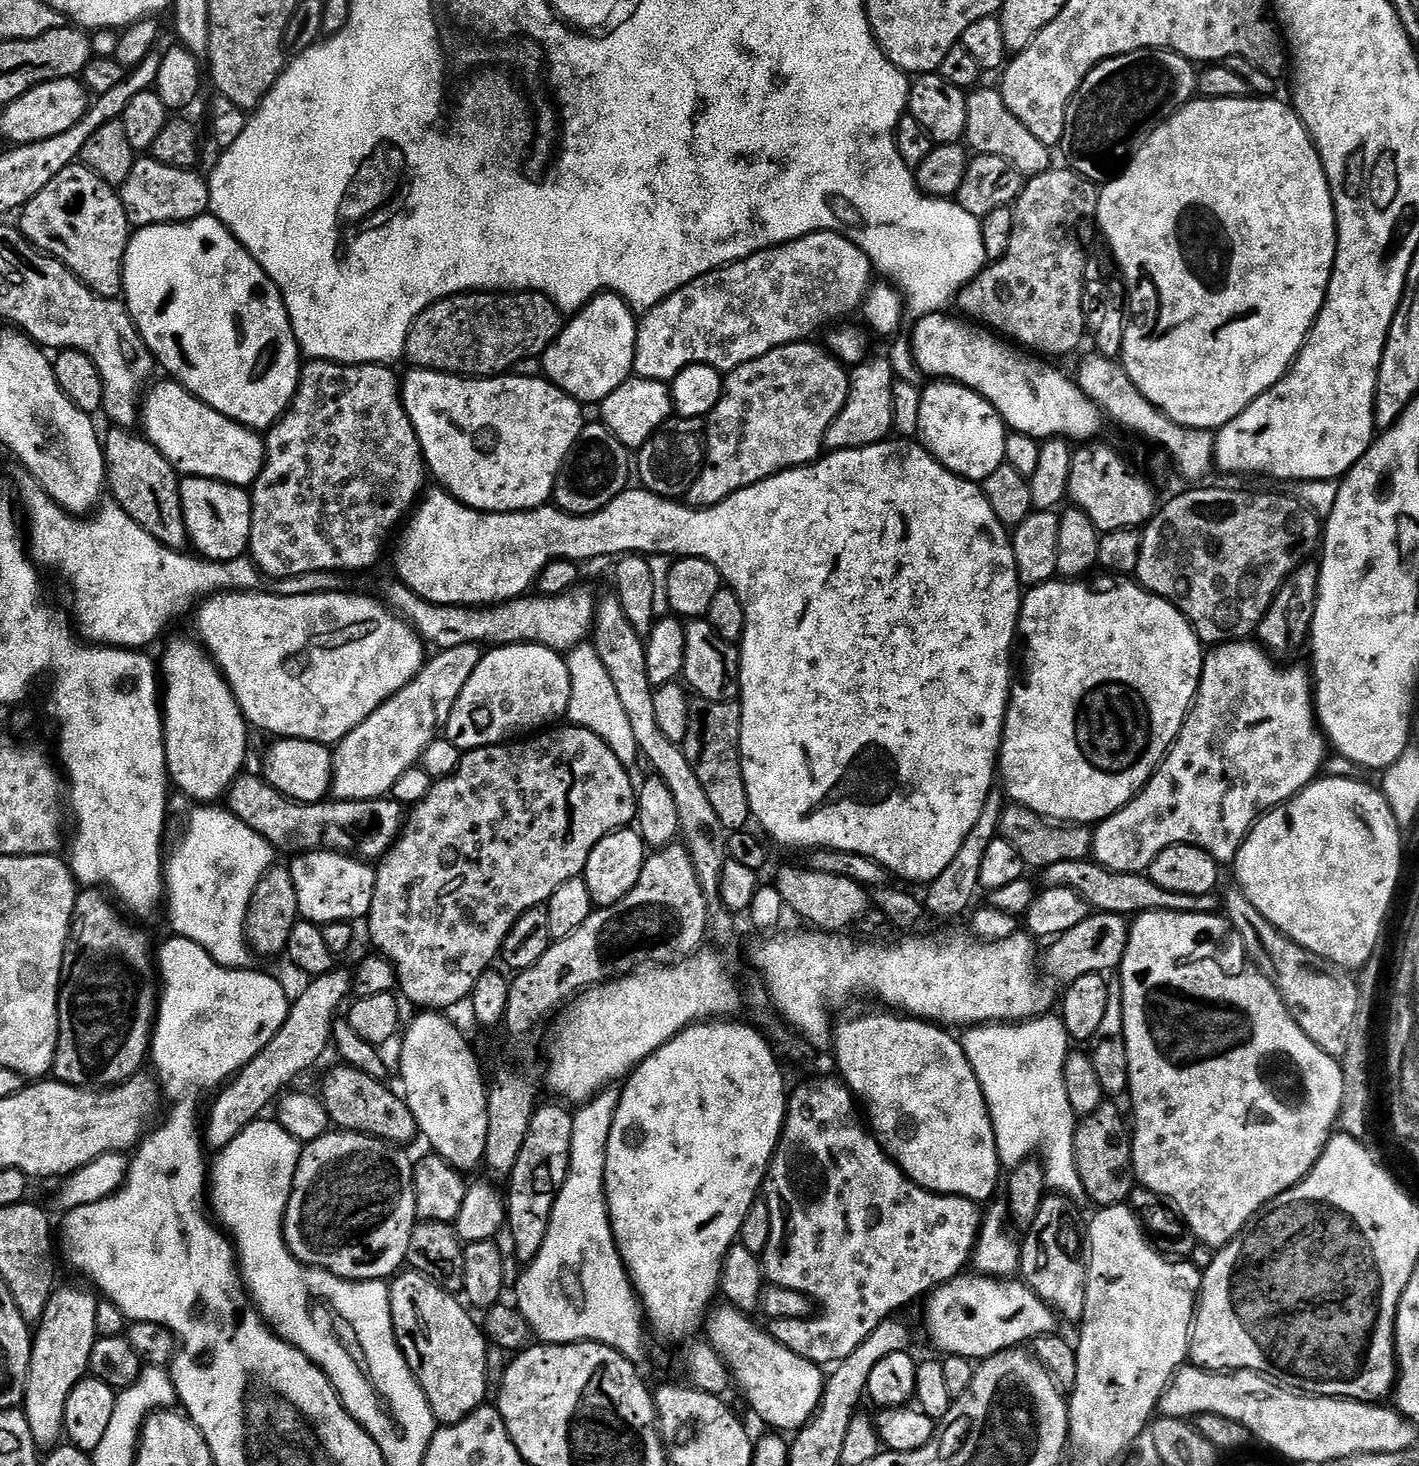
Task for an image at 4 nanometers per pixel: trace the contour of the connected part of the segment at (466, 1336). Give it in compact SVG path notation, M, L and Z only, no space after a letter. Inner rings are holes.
M404 1270L391 1281L388 1289L388 1305L392 1308L392 1331L395 1343L403 1352L404 1359L408 1362L408 1369L411 1370L428 1399L433 1417L441 1425L447 1426L466 1419L471 1412L475 1412L485 1403L484 1395L488 1392L490 1344L481 1325L477 1321L476 1324L472 1321L473 1313L457 1297L456 1301L450 1293L444 1291L448 1290L420 1272Z

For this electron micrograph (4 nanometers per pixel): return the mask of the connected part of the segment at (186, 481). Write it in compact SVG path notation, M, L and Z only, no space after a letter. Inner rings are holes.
M190 476L181 479L180 484L180 504L178 500L178 508L184 511L184 528L188 531L190 539L196 543L196 548L201 557L206 560L238 560L248 552L248 543L250 542L250 534L252 533L252 513L254 511L254 500L251 495L243 488L237 488L235 484L224 484L221 480L207 480L201 476Z

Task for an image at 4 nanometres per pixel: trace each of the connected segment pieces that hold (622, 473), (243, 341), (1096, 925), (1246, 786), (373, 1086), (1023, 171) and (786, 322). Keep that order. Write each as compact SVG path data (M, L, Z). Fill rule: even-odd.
M585 423L574 449L576 472L569 474L568 488L577 496L577 500L576 504L567 505L566 508L572 516L591 516L592 513L599 512L630 484L628 480L629 449L625 448L623 442L609 428L605 428L603 423L595 423Z
M205 214L194 220L186 220L183 224L151 224L145 228L136 228L128 237L128 249L124 255L124 274L122 277L122 303L128 310L129 316L136 323L136 329L144 344L152 353L155 363L165 368L167 375L176 383L181 384L187 392L192 393L206 406L210 406L218 414L243 424L253 430L268 430L287 412L296 397L296 387L300 384L302 353L296 345L296 335L292 333L292 324L288 321L288 311L268 279L260 264L233 238L228 227L215 216Z
M1096 912L1078 922L1069 932L1061 932L1051 941L1052 949L1044 956L1044 964L1048 972L1056 980L1071 982L1086 974L1108 974L1115 969L1128 945L1128 930L1130 924L1123 915L1113 912Z
M1229 642L1213 647L1205 655L1204 673L1200 675L1200 686L1196 689L1192 709L1188 712L1188 717L1184 719L1182 730L1177 734L1176 741L1172 743L1167 756L1160 761L1159 768L1150 777L1144 789L1125 808L1118 809L1113 816L1095 825L1090 856L1100 867L1107 868L1109 872L1143 873L1152 865L1156 855L1169 848L1171 844L1193 844L1195 848L1206 850L1218 862L1235 861L1236 851L1240 849L1241 842L1252 831L1252 825L1260 819L1261 815L1271 809L1279 808L1281 804L1291 800L1297 792L1321 775L1320 767L1324 764L1326 737L1323 731L1318 729L1314 711L1314 684L1309 673L1305 669L1303 672L1300 668L1276 669L1276 664L1267 651L1261 647L1255 648L1254 645L1248 643L1252 642Z
M351 1066L332 1068L320 1080L318 1099L324 1105L328 1119L337 1129L346 1132L362 1132L375 1136L389 1145L408 1144L418 1136L416 1119L408 1103L396 1095L387 1083L379 1084L375 1075L361 1072Z
M977 87L967 93L968 109L966 110L964 132L967 147L973 153L981 156L1002 158L1007 164L1017 168L1021 176L1025 178L1047 172L1054 164L1053 153L1050 149L1042 142L1038 142L1038 138L1034 138L1034 134L1030 134L1030 130L1026 130L1026 126L1022 126L1022 122L1018 122L1018 118L1014 118L1014 114L1010 114L1002 94L995 87L982 87ZM984 112L988 112L988 116L992 120L984 120Z
M815 232L814 234L810 234L809 236L803 236L800 240L795 240L794 242L790 242L789 244L780 244L777 248L768 248L764 252L756 252L753 256L747 256L744 260L738 260L734 264L725 264L724 267L716 269L714 272L707 272L704 276L699 276L696 280L692 280L689 282L684 288L679 288L677 292L674 294L670 294L664 301L661 302L658 306L654 306L649 310L649 312L643 313L642 319L644 320L640 324L640 329L635 329L634 332L634 372L636 368L635 375L639 377L641 380L662 380L665 382L671 382L676 379L677 376L680 375L681 372L684 371L685 368L690 364L708 364L712 368L716 368L722 374L727 374L735 370L738 366L742 366L746 362L750 362L751 360L757 360L758 358L762 358L766 354L770 354L775 348L781 348L782 346L786 346L787 344L798 344L804 341L807 341L809 338L815 337L812 336L816 331L819 330L823 324L831 325L833 322L831 320L836 320L839 316L844 316L847 312L852 312L861 307L862 301L864 299L865 292L869 291L870 285L868 284L872 280L872 275L874 276L874 269L872 267L872 261L869 260L868 255L863 252L861 248L858 247L854 242L850 242L845 238L845 236L839 236L837 232Z

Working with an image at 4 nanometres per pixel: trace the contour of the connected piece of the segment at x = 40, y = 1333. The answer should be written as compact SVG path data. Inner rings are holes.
M64 1288L61 1290L53 1291L52 1297L48 1300L48 1305L46 1306L46 1310L44 1311L43 1316L40 1317L38 1321L38 1327L40 1329L35 1329L34 1339L32 1341L32 1360L28 1364L28 1371L26 1373L26 1391L24 1394L24 1402L22 1405L22 1411L24 1415L27 1417L29 1424L37 1433L40 1432L52 1432L61 1427L62 1421L64 1419L64 1403L66 1402L66 1398L68 1397L68 1392L73 1388L80 1380L85 1379L86 1373L89 1371L90 1365L88 1359L90 1358L90 1354L92 1353L93 1346L96 1345L98 1339L98 1333L96 1333L96 1300L97 1297L95 1295L87 1296L84 1292L75 1292L72 1288Z

